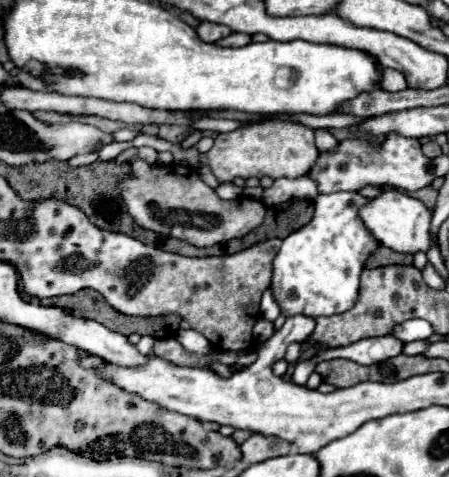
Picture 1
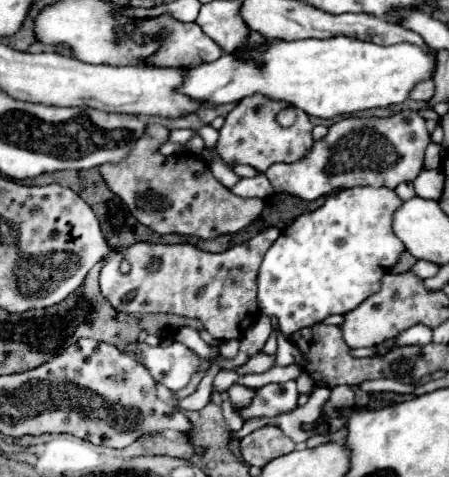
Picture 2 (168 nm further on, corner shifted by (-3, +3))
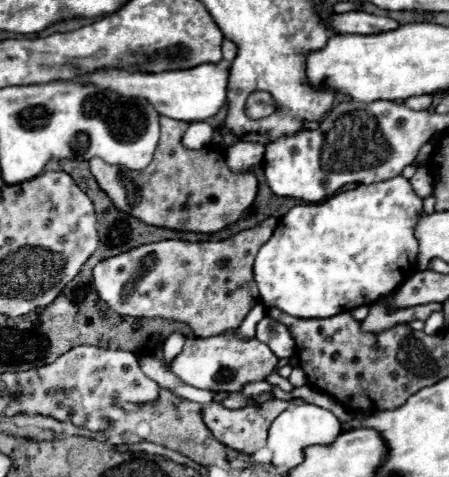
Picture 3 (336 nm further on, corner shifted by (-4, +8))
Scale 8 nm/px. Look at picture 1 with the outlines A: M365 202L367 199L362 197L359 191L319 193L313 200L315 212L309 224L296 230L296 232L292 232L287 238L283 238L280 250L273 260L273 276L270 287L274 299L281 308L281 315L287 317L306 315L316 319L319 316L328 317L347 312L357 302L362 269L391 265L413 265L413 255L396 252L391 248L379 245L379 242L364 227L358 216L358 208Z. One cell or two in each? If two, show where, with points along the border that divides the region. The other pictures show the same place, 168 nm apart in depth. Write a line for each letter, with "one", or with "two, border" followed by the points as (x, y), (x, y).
A: two, border (379, 245), (365, 260), (365, 268)

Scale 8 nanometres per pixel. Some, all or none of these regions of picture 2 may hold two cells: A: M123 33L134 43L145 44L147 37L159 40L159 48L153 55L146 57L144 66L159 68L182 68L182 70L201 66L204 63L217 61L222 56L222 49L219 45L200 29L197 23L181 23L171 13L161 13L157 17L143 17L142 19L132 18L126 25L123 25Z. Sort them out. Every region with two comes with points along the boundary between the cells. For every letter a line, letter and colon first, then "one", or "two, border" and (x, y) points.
A: one

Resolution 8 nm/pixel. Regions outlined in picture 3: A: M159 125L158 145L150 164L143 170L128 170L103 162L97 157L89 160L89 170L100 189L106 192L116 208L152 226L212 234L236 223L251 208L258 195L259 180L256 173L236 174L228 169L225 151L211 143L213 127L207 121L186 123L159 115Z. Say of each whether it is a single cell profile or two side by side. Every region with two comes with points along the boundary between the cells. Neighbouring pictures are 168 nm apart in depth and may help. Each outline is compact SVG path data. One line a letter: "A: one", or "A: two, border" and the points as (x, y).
A: two, border (189, 123), (182, 133), (180, 140), (186, 148), (198, 149), (211, 144)

